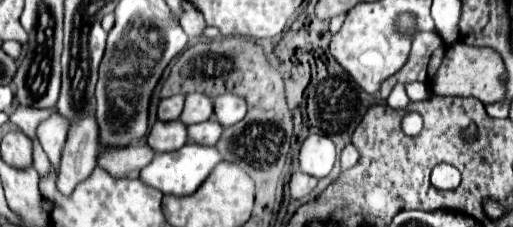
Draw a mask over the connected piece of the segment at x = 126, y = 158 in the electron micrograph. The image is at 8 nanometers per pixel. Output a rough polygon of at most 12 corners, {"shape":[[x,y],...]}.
{"shape":[[142,142],[98,154],[116,178],[138,178],[154,150]]}

